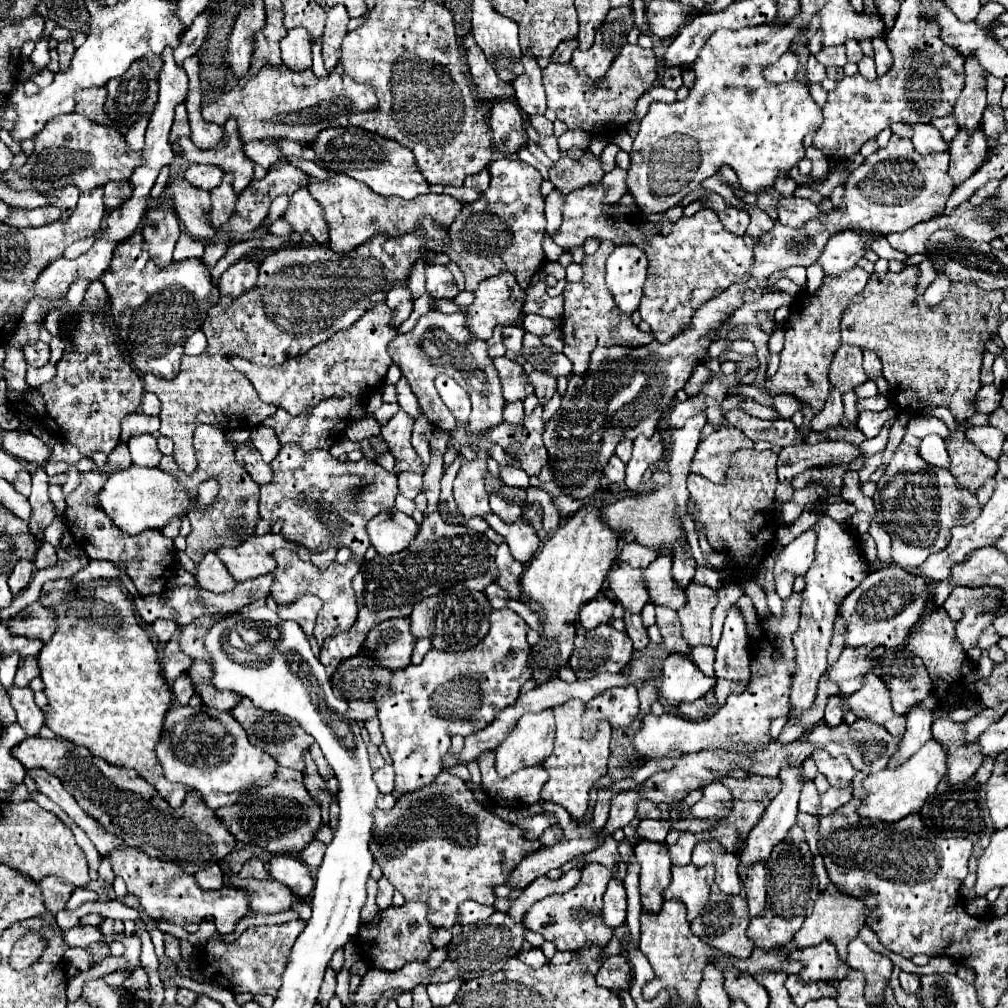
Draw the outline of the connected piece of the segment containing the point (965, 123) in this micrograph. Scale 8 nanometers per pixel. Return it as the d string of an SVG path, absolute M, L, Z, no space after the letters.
M975 56L965 60L965 88L955 102L955 114L959 128L967 132L975 132L981 124L981 116L985 110L985 76L987 74Z

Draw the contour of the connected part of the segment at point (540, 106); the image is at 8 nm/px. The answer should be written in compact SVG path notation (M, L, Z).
M523 56L521 62L525 68L525 74L513 82L517 104L529 116L545 114L547 106L545 106L545 88L541 82L541 68L537 60L533 60L531 56Z

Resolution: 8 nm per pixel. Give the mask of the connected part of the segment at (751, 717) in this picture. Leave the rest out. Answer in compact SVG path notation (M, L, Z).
M791 594L783 600L783 616L759 620L755 630L747 630L751 642L751 680L747 690L741 696L729 696L725 706L721 706L711 718L691 722L683 720L675 714L663 716L645 716L641 730L633 736L635 750L651 760L651 758L665 758L671 754L671 748L677 744L683 754L699 752L703 748L719 748L719 746L737 746L737 744L755 744L765 746L769 744L769 724L779 716L789 716L791 704L791 680L795 674L795 646L793 634L799 628L799 608L801 608L801 594Z

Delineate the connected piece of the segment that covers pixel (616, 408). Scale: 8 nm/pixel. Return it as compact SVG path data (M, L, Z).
M749 278L747 282L737 282L729 286L725 292L721 292L717 298L709 300L703 304L697 314L691 320L691 328L685 328L681 336L673 338L667 344L661 344L653 340L647 346L639 348L629 348L629 346L609 346L609 348L597 348L591 354L589 370L585 374L573 374L569 378L569 388L567 394L563 396L563 406L561 410L551 418L551 422L545 428L543 442L549 450L549 464L553 468L553 480L565 488L569 488L569 496L573 498L587 498L595 494L597 484L601 480L601 470L599 470L599 460L607 460L609 456L615 454L617 442L623 438L637 438L637 436L653 436L657 422L663 414L663 410L671 404L675 398L675 392L685 386L689 376L693 374L693 368L707 358L709 346L719 340L719 332L723 326L733 318L733 312L743 306L743 292L745 290L757 290L757 280Z

